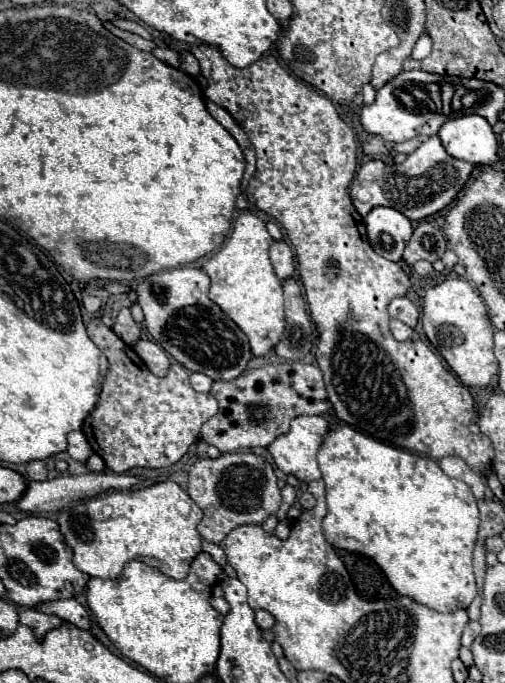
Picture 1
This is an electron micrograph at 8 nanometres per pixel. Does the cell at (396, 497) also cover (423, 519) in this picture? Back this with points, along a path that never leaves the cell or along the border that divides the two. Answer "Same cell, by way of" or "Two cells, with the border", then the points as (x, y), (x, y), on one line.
Same cell, by way of (413, 506)

